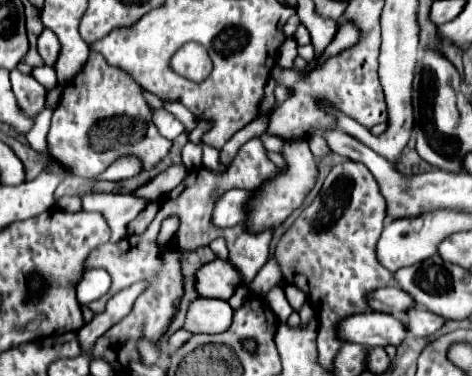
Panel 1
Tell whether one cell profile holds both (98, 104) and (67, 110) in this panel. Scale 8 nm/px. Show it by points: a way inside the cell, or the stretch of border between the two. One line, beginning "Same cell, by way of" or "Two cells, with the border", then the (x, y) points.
Same cell, by way of (82, 107)

